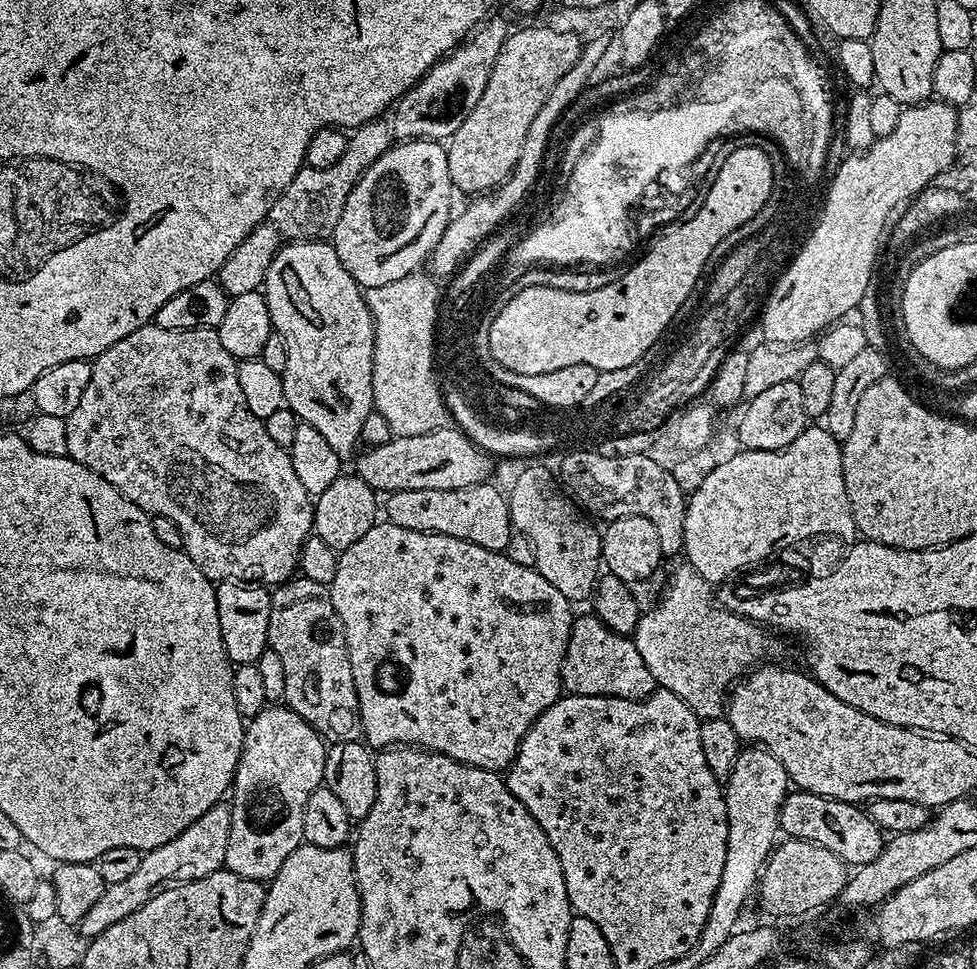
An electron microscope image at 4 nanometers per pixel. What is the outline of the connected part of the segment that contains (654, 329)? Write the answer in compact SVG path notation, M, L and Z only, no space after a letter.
M745 147L742 150L734 150L734 154L730 154L730 158L726 158L726 162L722 162L722 166L718 170L718 178L714 178L714 182L710 186L710 190L706 194L706 198L702 202L702 206L689 220L679 220L676 224L668 224L665 228L661 228L655 240L650 244L644 253L644 257L635 264L630 270L620 274L620 277L614 282L610 282L610 286L601 286L599 290L586 290L582 294L574 294L570 290L558 290L557 292L548 292L547 290L533 290L532 292L524 292L523 298L518 298L514 302L514 306L509 306L505 316L493 327L493 353L500 356L503 364L508 364L508 369L514 370L515 374L520 375L548 375L552 371L562 370L562 366L578 366L585 364L586 366L594 366L596 371L609 372L610 370L622 370L622 366L630 366L634 362L638 362L638 358L642 358L642 354L646 354L646 350L650 350L652 339L660 333L660 327L666 323L668 316L672 316L676 309L676 303L684 300L684 295L690 290L694 290L701 283L704 276L704 267L710 258L715 247L722 242L722 238L726 238L728 234L738 230L744 223L750 222L758 213L766 206L767 199L771 196L772 183L774 182L774 173L771 168L762 162L756 147Z

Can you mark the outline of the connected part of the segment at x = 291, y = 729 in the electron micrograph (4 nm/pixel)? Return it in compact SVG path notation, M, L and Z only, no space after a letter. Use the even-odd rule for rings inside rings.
M266 706L257 716L247 721L242 742L242 754L238 758L236 773L230 789L230 842L226 842L224 868L242 878L261 882L271 882L282 870L282 862L294 854L294 850L304 843L302 814L306 814L306 802L310 794L321 788L324 782L324 767L328 748L319 736L294 710L287 706Z

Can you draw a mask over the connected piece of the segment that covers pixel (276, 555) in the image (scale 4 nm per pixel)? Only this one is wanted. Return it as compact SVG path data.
M156 323L143 324L134 334L126 334L114 346L110 346L101 356L91 361L92 373L86 391L78 401L74 414L66 418L66 446L68 455L82 466L94 470L110 486L114 486L130 502L134 502L148 513L149 517L161 516L170 518L182 530L182 551L188 555L190 562L206 574L213 582L221 580L239 580L241 582L259 582L264 586L279 586L295 577L300 567L300 551L306 538L313 535L312 509L313 497L308 495L306 486L294 474L294 462L289 449L278 446L270 434L266 434L263 420L250 414L250 406L246 406L246 397L242 394L242 385L238 383L238 361L232 357L230 350L222 346L219 331L214 328L163 328Z

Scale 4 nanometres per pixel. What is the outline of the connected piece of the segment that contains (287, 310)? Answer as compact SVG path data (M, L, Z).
M328 242L285 244L276 251L266 270L262 291L273 329L282 342L286 342L288 351L286 370L282 374L285 405L303 423L314 426L314 430L330 442L334 454L342 458L351 457L357 451L356 444L361 443L362 422L366 422L366 414L374 410L372 371L376 324L372 320L372 311L364 301L364 292L346 266L342 266L338 254Z

